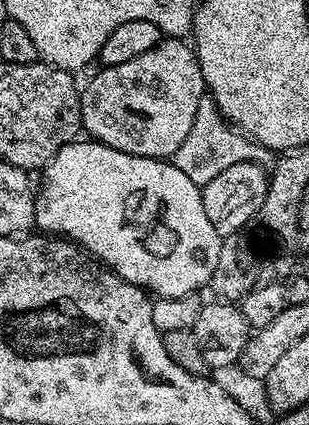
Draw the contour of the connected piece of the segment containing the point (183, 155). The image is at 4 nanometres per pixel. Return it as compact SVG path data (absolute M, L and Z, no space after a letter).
M206 96L199 101L198 113L194 116L193 127L190 128L190 133L183 140L178 152L173 155L172 163L180 172L185 173L190 180L193 180L196 186L202 188L210 180L214 180L214 177L223 172L224 168L230 164L250 162L265 165L271 163L273 158L273 151L253 142L247 135L243 135L225 122L216 102L210 96Z

